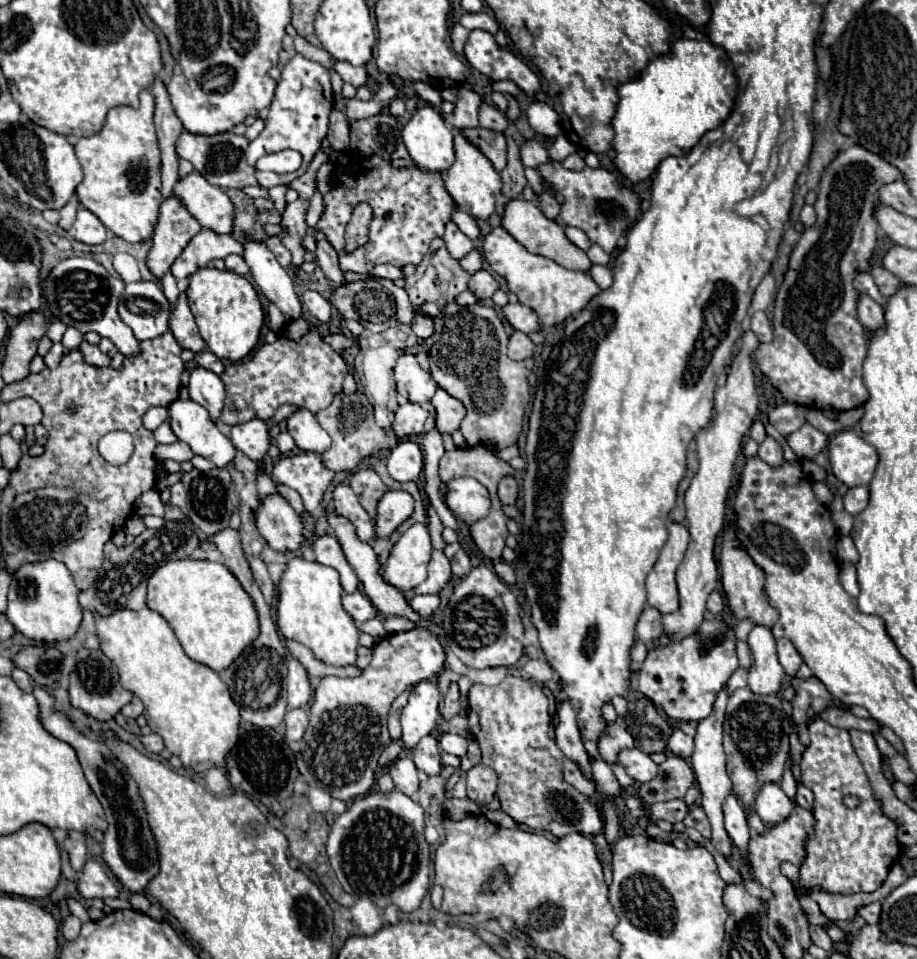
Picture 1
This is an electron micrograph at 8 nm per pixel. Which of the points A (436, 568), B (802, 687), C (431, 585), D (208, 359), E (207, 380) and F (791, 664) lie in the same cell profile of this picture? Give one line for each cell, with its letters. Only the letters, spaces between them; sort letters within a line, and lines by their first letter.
A C
B
D
E
F

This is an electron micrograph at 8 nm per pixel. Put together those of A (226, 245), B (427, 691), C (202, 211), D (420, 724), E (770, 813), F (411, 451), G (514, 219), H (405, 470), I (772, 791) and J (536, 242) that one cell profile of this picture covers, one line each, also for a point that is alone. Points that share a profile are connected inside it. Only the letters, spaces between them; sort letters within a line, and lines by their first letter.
A
B D
C
E I
F H
G J

